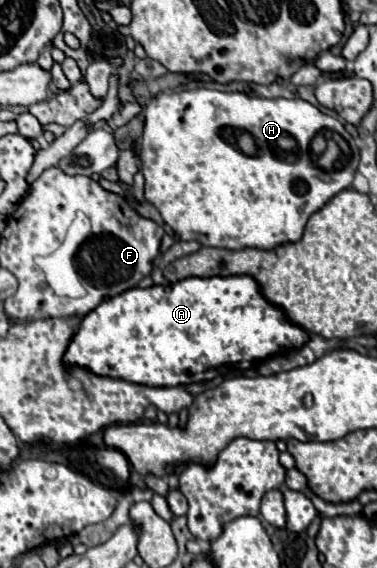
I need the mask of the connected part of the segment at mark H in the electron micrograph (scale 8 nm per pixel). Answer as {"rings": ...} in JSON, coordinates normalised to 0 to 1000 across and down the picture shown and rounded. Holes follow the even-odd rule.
{"rings":[[[517,155],[517,158],[480,158],[459,162],[443,158],[432,165],[416,165],[406,176],[385,187],[385,232],[374,250],[374,289],[379,289],[379,310],[385,310],[385,349],[422,370],[432,387],[475,412],[480,423],[528,423],[533,433],[576,433],[602,440],[639,440],[639,437],[698,437],[719,440],[751,426],[782,426],[804,415],[809,394],[830,373],[857,366],[894,338],[931,327],[947,292],[952,292],[952,261],[942,254],[942,243],[915,229],[915,218],[899,208],[883,208],[873,201],[857,201],[841,187],[798,176],[798,173],[692,173],[692,169],[655,169],[634,162],[581,162],[581,158],[549,158],[549,155]],[[846,232],[899,232],[920,246],[920,264],[899,271],[899,282],[889,285],[883,299],[846,296],[825,278],[825,246]]]}

